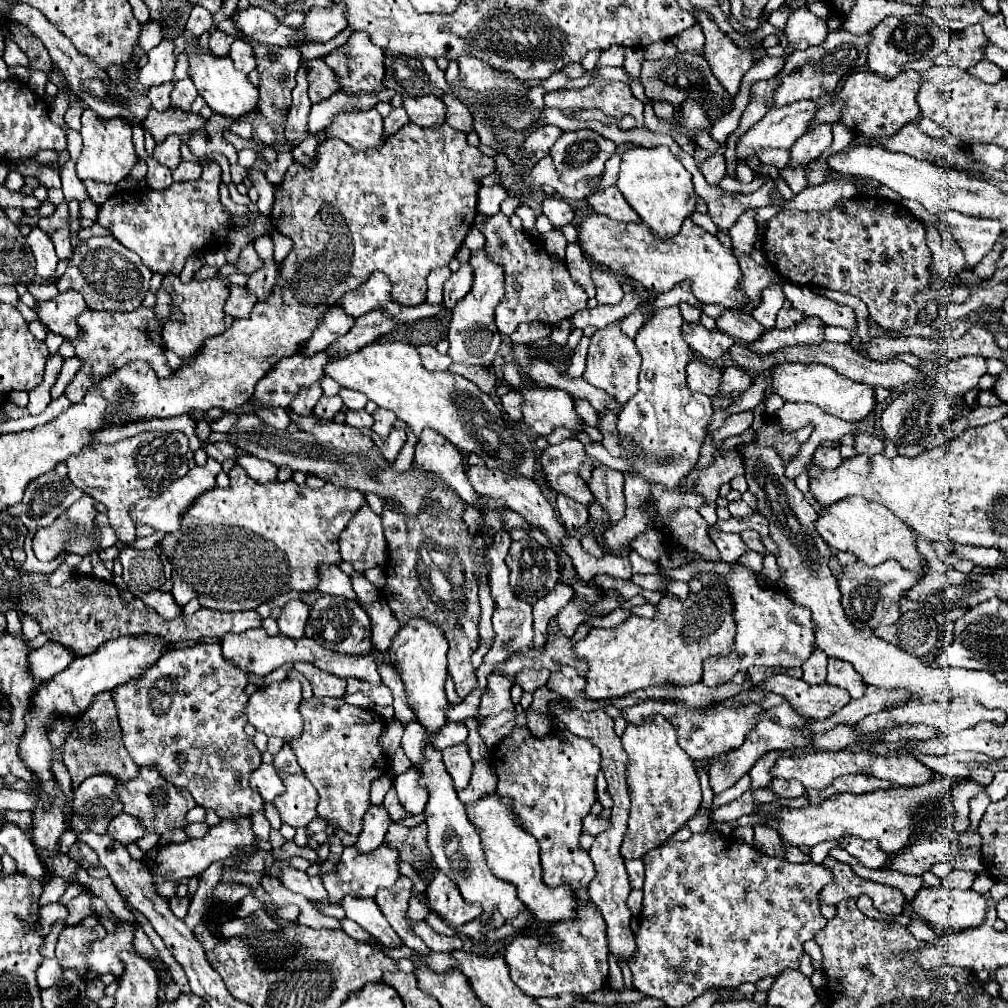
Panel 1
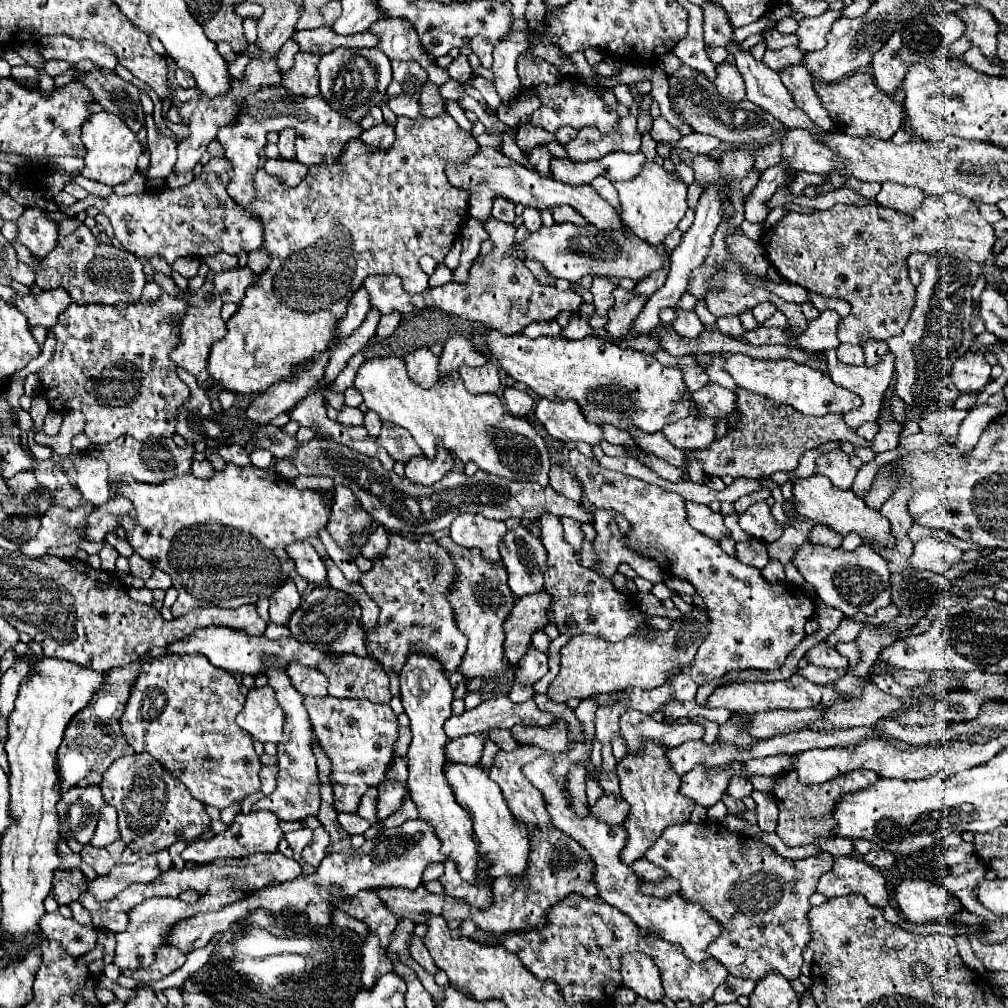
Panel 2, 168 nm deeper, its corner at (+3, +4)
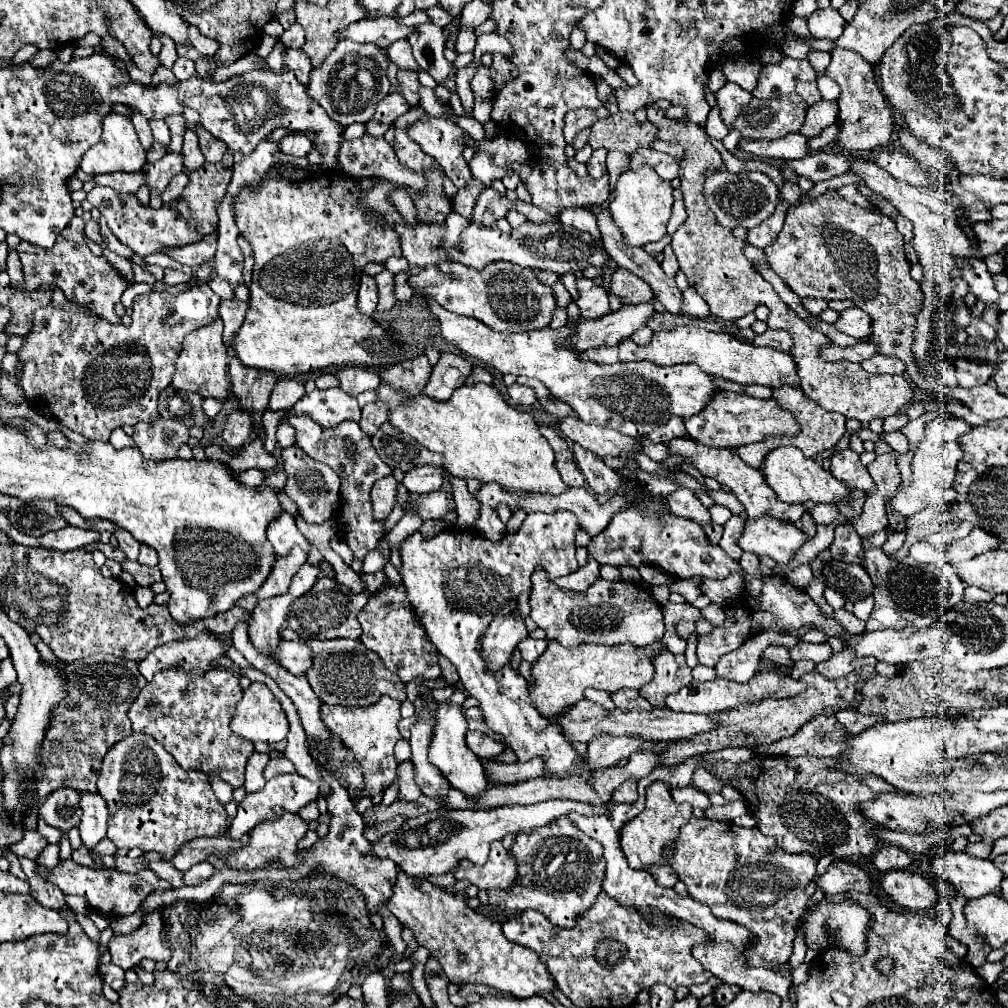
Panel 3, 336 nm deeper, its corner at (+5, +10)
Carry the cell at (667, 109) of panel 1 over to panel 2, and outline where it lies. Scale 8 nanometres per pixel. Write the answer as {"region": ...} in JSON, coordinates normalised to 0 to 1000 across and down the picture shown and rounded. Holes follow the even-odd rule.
{"region":[[[653,115],[653,117],[649,117],[649,125],[647,125],[645,133],[647,133],[647,137],[649,137],[651,141],[655,141],[655,139],[661,139],[661,141],[667,141],[667,143],[671,143],[671,141],[677,137],[675,129],[673,129],[673,127],[669,127],[667,123],[663,123],[663,119],[661,119],[659,115]]]}

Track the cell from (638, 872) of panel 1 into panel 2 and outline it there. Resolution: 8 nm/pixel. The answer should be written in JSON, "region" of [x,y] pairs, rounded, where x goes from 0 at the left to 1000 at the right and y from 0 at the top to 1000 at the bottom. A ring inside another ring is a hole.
{"region":[[[641,851],[631,853],[631,855],[627,857],[627,863],[629,863],[629,867],[633,867],[633,871],[637,871],[637,873],[649,873],[649,875],[651,875],[651,873],[661,871],[659,863],[655,863],[653,859],[645,857]]]}

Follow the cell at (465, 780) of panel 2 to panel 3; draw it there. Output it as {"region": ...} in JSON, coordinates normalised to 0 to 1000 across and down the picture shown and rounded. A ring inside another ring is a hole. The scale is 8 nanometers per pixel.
{"region":[[[437,696],[435,698],[433,718],[431,718],[431,728],[429,728],[429,736],[427,736],[425,754],[442,770],[442,774],[446,776],[446,780],[458,784],[464,790],[470,790],[470,788],[476,788],[476,786],[484,784],[486,780],[484,780],[484,774],[480,770],[480,762],[478,762],[476,754],[462,740],[464,718],[462,718],[460,706],[456,706],[456,702],[458,700],[444,698],[444,696]]]}

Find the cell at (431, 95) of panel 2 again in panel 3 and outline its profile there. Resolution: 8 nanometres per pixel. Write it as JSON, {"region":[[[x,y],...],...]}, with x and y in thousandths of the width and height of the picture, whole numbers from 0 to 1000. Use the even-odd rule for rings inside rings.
{"region":[[[395,69],[395,85],[397,85],[397,93],[403,95],[403,101],[407,105],[415,105],[415,71],[411,69]]]}

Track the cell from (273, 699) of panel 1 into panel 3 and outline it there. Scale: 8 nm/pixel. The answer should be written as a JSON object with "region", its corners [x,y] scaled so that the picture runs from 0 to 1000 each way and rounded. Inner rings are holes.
{"region":[[[252,677],[242,685],[230,714],[230,726],[248,736],[272,738],[284,732],[284,708],[264,679]]]}

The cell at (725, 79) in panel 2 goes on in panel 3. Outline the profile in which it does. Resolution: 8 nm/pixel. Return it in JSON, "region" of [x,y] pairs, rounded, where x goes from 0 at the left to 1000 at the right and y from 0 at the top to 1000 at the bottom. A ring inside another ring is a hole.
{"region":[[[722,81],[710,95],[712,107],[714,107],[714,117],[716,121],[726,127],[726,123],[730,121],[730,117],[734,115],[736,107],[742,105],[742,101],[746,99],[746,93],[740,91],[738,87],[734,87],[732,83]]]}

